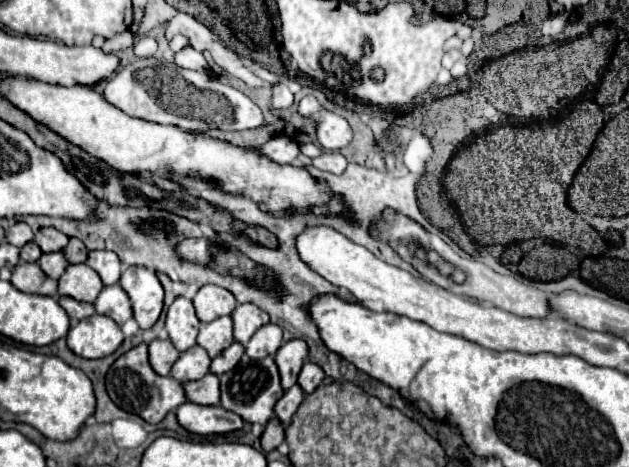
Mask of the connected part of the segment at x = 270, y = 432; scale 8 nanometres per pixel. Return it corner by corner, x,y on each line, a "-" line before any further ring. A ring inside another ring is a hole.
276,417
268,421
268,425
266,425
264,435
262,435
260,441
262,441
262,449
264,451
276,449
284,441
284,427
282,427
282,423

